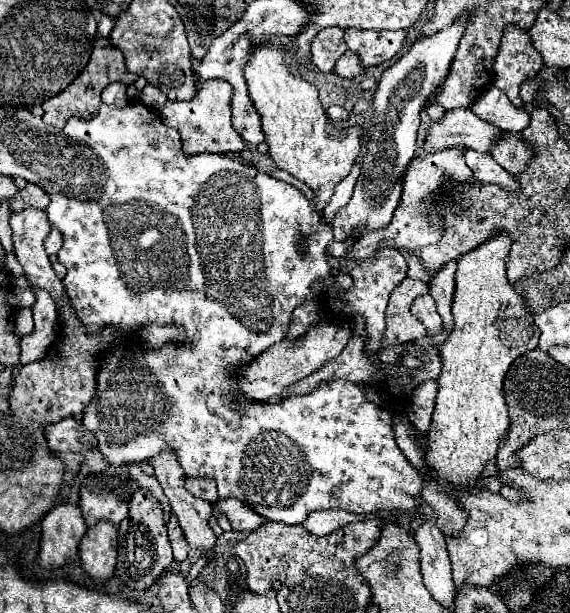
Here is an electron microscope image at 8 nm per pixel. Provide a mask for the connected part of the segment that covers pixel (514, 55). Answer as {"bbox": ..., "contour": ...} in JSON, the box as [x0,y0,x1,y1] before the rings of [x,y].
{"bbox":[494,24,544,108],"contour":[[[506,24],[498,54],[494,58],[494,72],[496,72],[494,86],[504,90],[510,102],[520,108],[522,82],[534,78],[542,68],[544,60],[532,46],[530,34],[516,24]]]}

